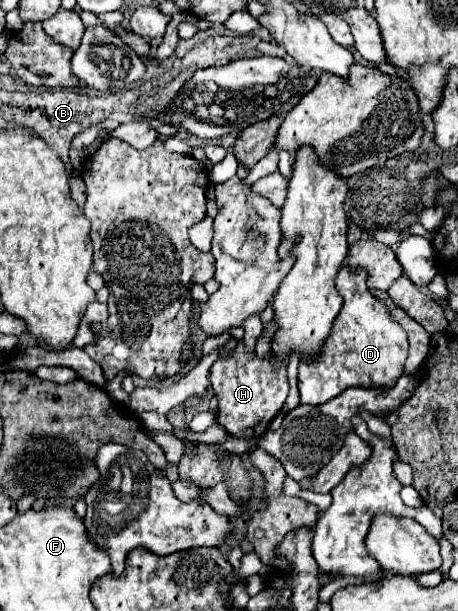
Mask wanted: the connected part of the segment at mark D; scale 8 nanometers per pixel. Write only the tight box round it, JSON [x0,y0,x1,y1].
[299,267,407,405]

